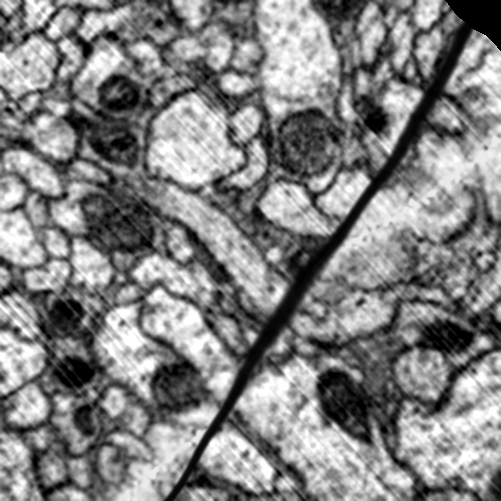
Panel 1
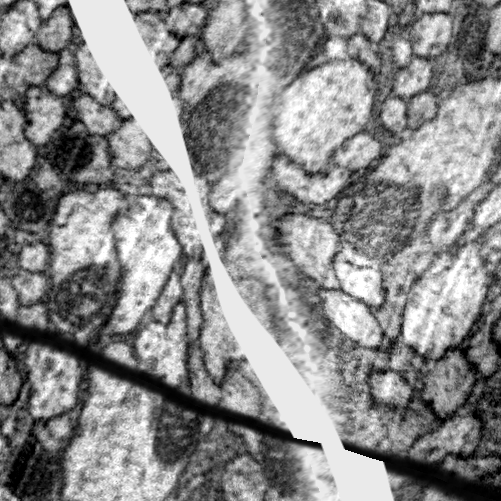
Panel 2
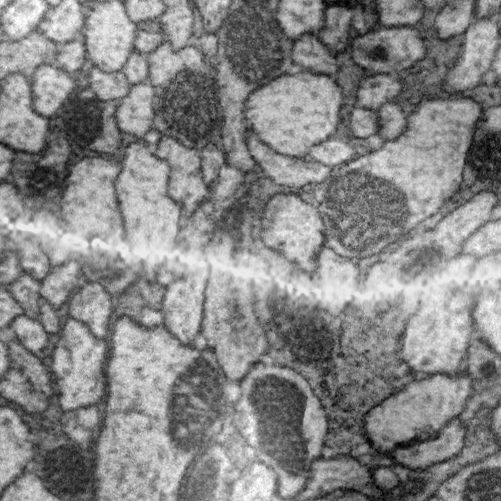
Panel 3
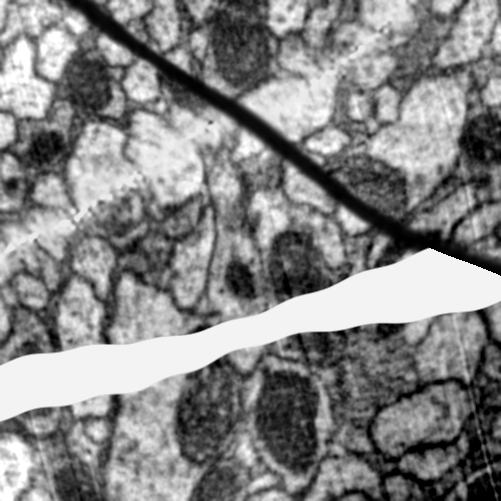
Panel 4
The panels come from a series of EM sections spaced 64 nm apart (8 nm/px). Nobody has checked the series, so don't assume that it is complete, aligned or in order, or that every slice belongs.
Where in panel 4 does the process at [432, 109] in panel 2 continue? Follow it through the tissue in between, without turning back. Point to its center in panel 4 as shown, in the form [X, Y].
[387, 103]

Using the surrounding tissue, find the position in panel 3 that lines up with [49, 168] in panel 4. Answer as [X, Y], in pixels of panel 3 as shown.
[44, 204]

